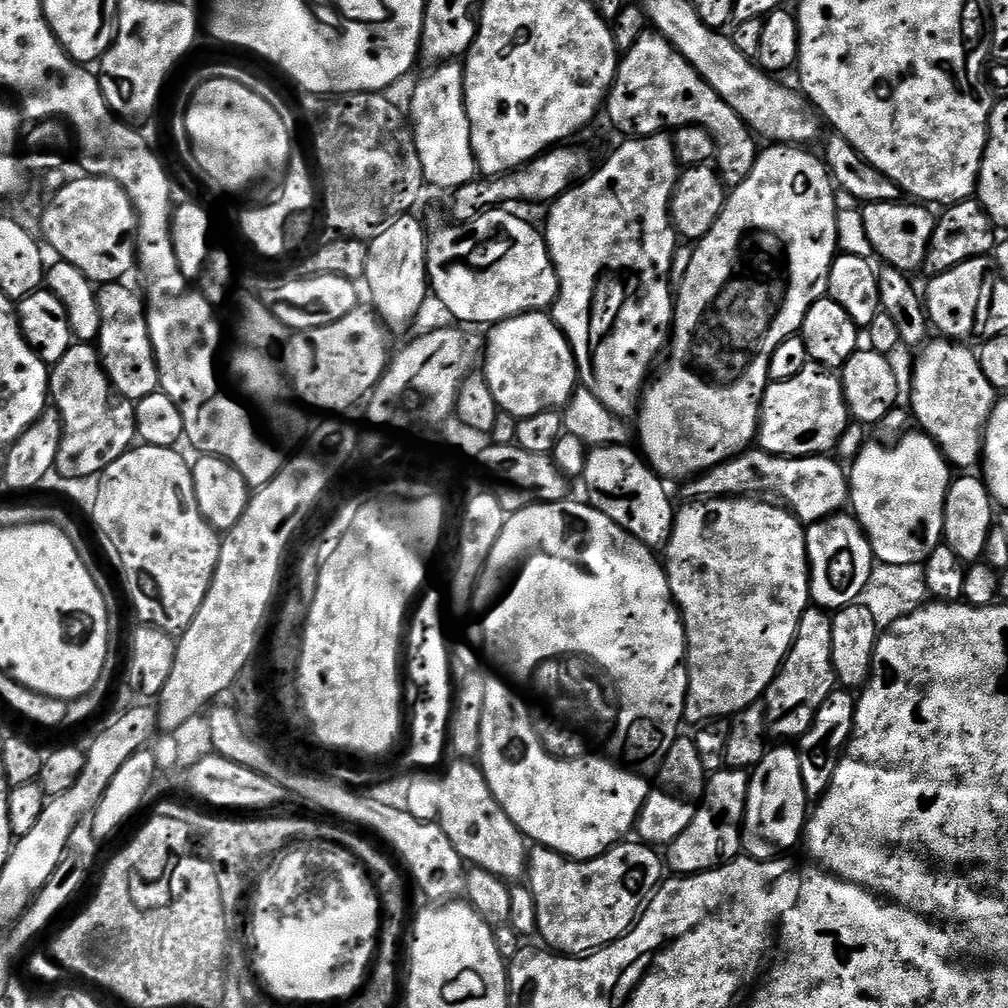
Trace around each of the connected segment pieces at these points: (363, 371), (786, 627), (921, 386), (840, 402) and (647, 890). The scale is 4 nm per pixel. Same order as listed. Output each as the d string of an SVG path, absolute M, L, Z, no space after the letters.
M361 306L346 314L346 318L335 320L329 324L317 323L316 328L309 332L297 331L289 335L287 344L283 345L282 367L290 381L291 387L304 395L308 404L328 412L324 414L344 414L347 408L352 408L360 399L371 393L376 384L384 377L384 371L390 363L390 351L384 345L383 332L386 325L383 319L371 307Z
M722 496L718 500L693 499L683 509L677 511L676 521L672 527L672 537L666 549L666 571L672 598L684 618L684 638L688 641L688 700L684 704L685 721L692 726L699 726L710 720L731 718L737 712L746 710L746 706L757 703L770 686L770 682L784 665L786 654L792 649L792 643L798 630L798 622L802 622L802 614L810 606L808 596L813 595L812 577L808 563L808 534L800 519L779 503L767 504L764 498L747 496Z
M947 338L929 339L912 372L910 412L919 431L931 438L956 470L972 470L984 454L984 431L998 399L998 390L982 374L979 355L963 343Z
M810 362L794 378L769 383L760 407L758 444L775 456L819 456L839 445L850 423L844 385L835 371Z
M628 843L616 844L593 860L569 860L539 846L529 851L526 887L534 896L534 910L538 914L536 932L549 944L545 944L549 949L566 956L583 956L620 940L636 923L644 905L665 879L666 864L653 845Z

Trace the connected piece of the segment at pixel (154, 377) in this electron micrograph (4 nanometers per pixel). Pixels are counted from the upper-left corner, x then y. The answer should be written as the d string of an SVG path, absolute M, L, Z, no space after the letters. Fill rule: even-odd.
M124 282L105 284L97 291L102 314L98 351L106 374L117 392L135 402L159 389L160 371L152 349L145 301L141 297L139 300L126 285Z

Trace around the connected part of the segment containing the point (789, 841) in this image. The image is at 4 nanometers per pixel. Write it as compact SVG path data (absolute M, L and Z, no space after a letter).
M792 746L769 747L764 757L751 769L748 797L744 811L742 848L753 860L767 862L777 859L787 848L801 843L804 825L810 815L810 797L802 786L800 753Z

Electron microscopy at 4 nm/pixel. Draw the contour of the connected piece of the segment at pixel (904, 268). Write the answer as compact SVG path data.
M873 200L865 203L862 208L862 216L866 226L866 233L870 238L872 251L878 257L881 256L886 263L902 274L911 274L920 263L928 256L928 247L937 235L937 217L932 217L933 209L920 202L897 202L895 200Z

